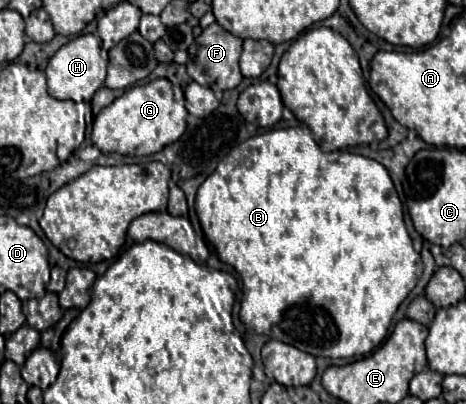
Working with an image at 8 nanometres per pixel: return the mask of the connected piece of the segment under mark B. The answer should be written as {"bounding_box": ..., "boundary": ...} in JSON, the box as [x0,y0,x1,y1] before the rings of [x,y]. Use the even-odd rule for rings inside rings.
{"bounding_box":[196,125,422,357],"boundary":[[[306,125],[284,129],[268,129],[260,135],[246,139],[244,143],[236,145],[216,167],[216,171],[200,185],[196,193],[196,213],[202,225],[202,231],[211,245],[216,247],[220,261],[232,265],[238,275],[242,277],[242,309],[240,319],[246,327],[254,329],[256,333],[264,333],[268,337],[276,337],[282,343],[294,345],[300,351],[306,351],[314,357],[354,357],[354,355],[368,355],[388,335],[392,317],[398,305],[408,297],[414,289],[416,281],[422,274],[420,254],[412,249],[412,239],[406,231],[402,203],[396,195],[392,179],[384,165],[374,159],[354,154],[345,150],[332,152],[320,151],[316,145],[312,131]]]}

